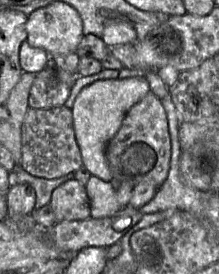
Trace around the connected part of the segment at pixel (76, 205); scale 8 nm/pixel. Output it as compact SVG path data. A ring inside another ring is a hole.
M71 179L58 186L52 194L51 206L57 222L84 220L91 217L90 201L86 186Z

